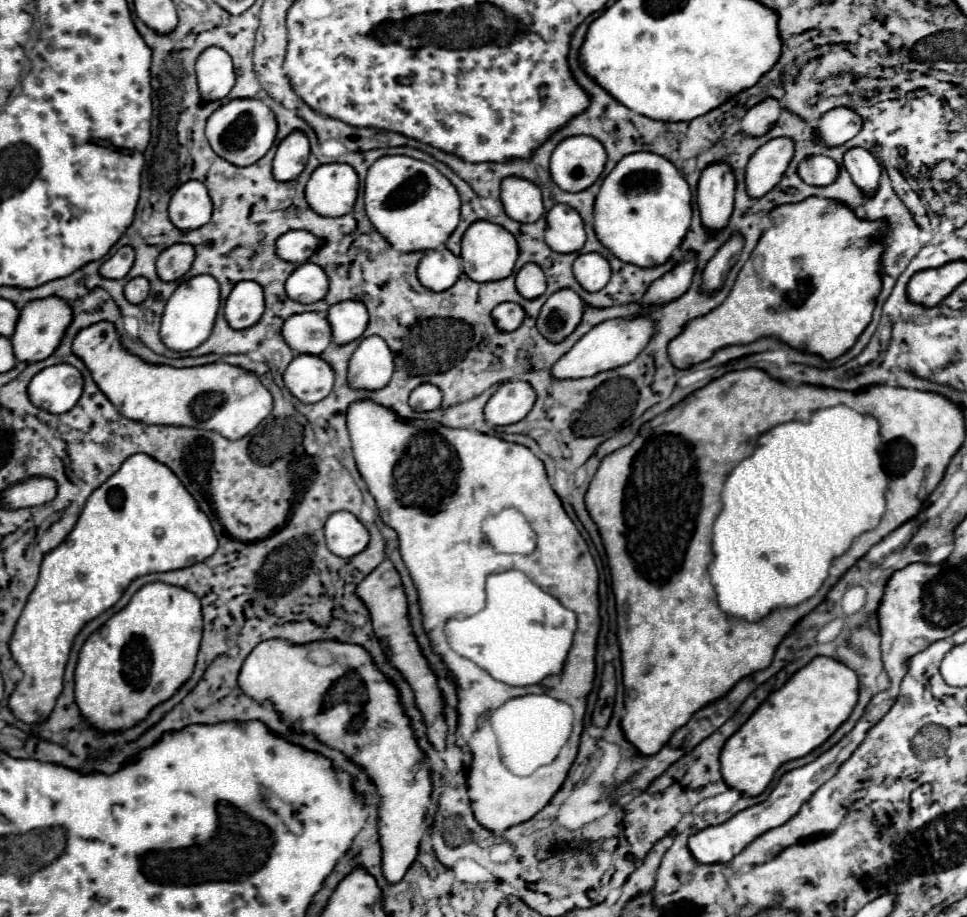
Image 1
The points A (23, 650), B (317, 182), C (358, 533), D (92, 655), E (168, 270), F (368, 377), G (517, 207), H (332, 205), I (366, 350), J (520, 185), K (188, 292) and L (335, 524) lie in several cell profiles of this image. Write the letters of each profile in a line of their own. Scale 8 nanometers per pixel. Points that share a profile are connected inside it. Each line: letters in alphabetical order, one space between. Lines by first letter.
A
B H
C L
D
E
F I
G J
K

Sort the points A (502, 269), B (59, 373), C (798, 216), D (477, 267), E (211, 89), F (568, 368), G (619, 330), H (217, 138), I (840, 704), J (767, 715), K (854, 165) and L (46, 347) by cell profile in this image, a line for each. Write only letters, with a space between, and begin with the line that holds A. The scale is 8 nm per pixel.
A D
B
C
E
F G
H
I J
K
L

